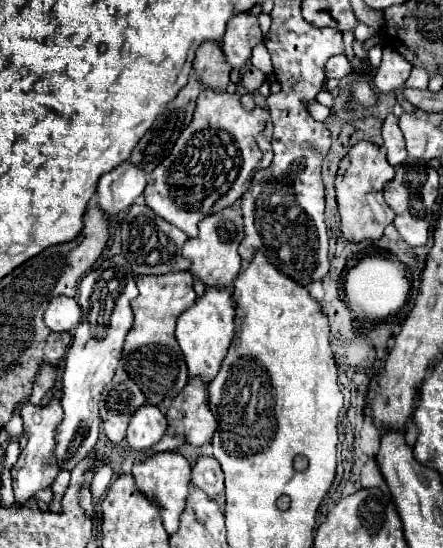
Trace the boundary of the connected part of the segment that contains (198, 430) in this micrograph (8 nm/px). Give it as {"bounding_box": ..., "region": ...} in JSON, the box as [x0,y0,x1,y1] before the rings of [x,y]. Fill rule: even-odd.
{"bounding_box":[166,382,216,448],"region":[[[188,382],[184,390],[172,400],[166,420],[174,436],[182,436],[188,446],[202,448],[210,442],[216,420],[208,410],[208,394],[202,382]]]}

